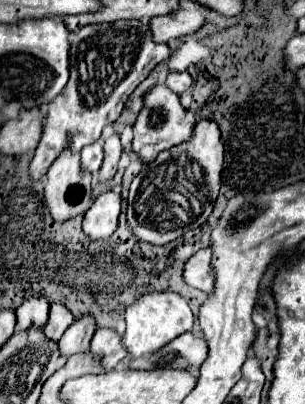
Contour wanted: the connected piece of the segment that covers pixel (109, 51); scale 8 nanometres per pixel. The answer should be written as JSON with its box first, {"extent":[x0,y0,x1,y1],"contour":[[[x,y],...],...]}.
{"extent":[30,21,168,179],"contour":[[[114,21],[102,25],[86,25],[70,35],[70,79],[52,103],[48,103],[48,117],[36,155],[30,163],[32,179],[40,179],[54,163],[56,155],[66,145],[66,133],[72,135],[72,151],[80,151],[84,145],[94,143],[104,125],[114,123],[130,93],[150,75],[150,71],[164,59],[168,59],[168,45],[152,41],[148,23],[140,21]]]}

